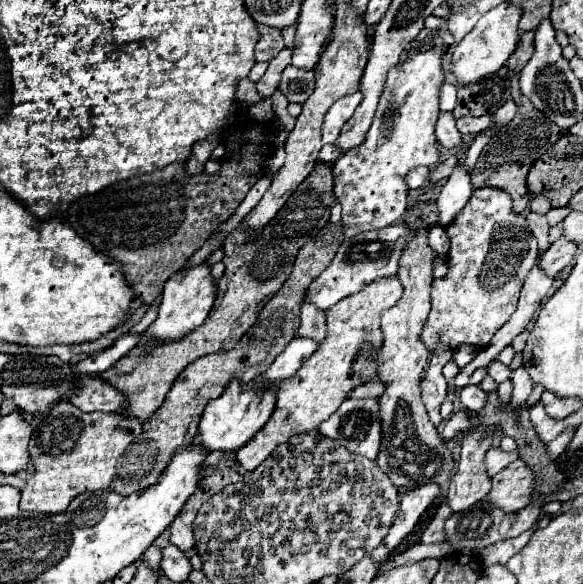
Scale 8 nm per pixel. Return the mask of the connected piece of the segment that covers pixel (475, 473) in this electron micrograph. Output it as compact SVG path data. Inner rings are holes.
M480 429L466 433L466 437L462 439L458 469L448 489L448 505L452 507L452 511L472 507L490 491L490 477L484 469L484 453L490 449L490 445L492 439Z

